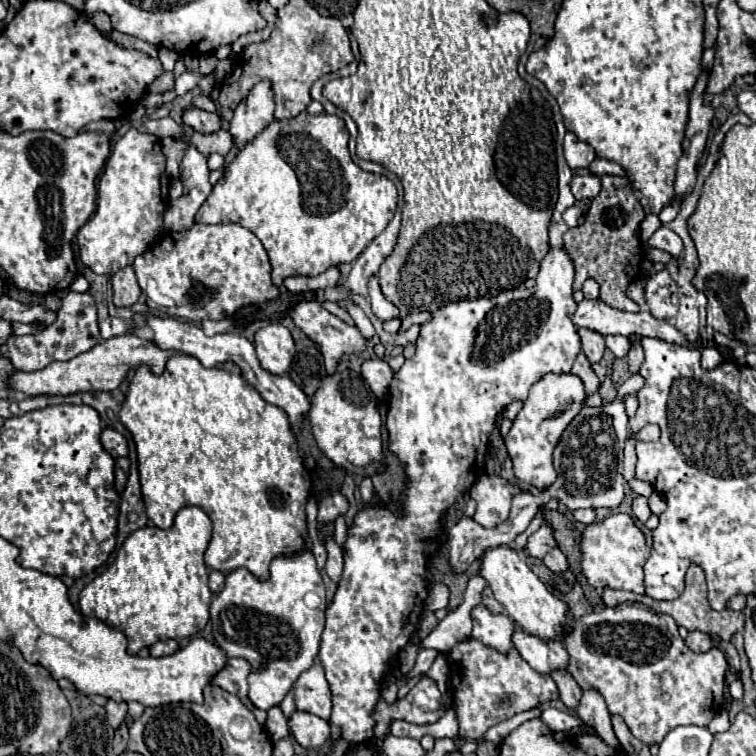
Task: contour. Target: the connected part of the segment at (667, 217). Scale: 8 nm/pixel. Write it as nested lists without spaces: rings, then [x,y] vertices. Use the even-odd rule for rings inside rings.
[[[674,200],[671,204],[665,206],[659,213],[658,217],[662,223],[669,223],[679,212],[680,201]]]

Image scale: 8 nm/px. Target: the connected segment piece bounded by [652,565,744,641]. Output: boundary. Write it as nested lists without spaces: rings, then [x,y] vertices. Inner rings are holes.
[[[690,565],[690,573],[686,577],[686,589],[684,593],[674,599],[674,601],[656,601],[652,599],[652,609],[656,613],[668,613],[674,617],[674,621],[682,627],[686,627],[688,631],[702,631],[714,637],[720,637],[724,641],[730,641],[734,633],[744,629],[744,613],[732,611],[732,609],[724,609],[724,611],[714,611],[708,603],[708,595],[706,595],[706,581],[704,581],[704,571],[698,565]]]

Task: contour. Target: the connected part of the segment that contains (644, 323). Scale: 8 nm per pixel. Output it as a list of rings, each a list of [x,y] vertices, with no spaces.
[[[584,299],[582,303],[578,303],[578,309],[572,317],[572,323],[576,327],[586,327],[590,331],[598,331],[600,335],[640,335],[640,337],[652,337],[652,339],[662,339],[666,343],[674,343],[674,345],[680,345],[680,347],[690,347],[690,349],[698,349],[694,343],[690,343],[674,325],[666,323],[666,321],[660,321],[656,317],[650,315],[650,311],[642,311],[642,313],[628,313],[628,311],[618,311],[618,309],[612,309],[608,307],[606,303],[602,303],[600,299]]]

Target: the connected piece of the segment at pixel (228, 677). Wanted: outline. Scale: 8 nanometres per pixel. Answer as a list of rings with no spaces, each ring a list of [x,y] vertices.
[[[236,657],[228,659],[228,667],[222,669],[212,679],[212,683],[230,693],[236,693],[244,701],[244,691],[248,691],[248,675],[250,675],[250,663],[246,663],[246,659]]]

